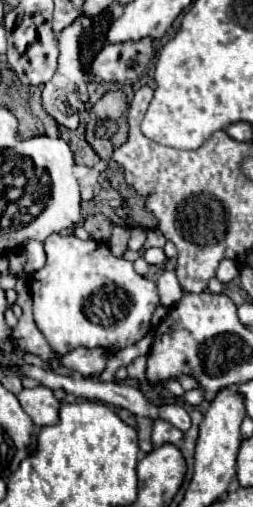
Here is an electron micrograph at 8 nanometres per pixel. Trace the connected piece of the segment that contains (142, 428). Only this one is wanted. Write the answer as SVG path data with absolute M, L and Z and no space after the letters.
M121 410L119 412L121 420L125 420L125 424L129 424L131 428L137 430L139 434L139 448L147 454L153 450L153 444L151 444L151 426L153 426L153 420L151 418L145 418L145 416L137 416L129 410Z

